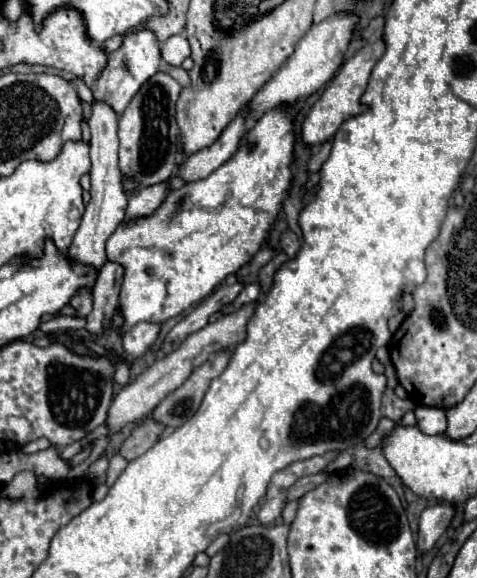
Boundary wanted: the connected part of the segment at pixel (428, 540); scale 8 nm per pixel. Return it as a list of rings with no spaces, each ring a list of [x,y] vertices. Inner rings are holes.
[[[439,502],[435,506],[429,506],[421,512],[419,518],[419,536],[417,536],[417,546],[421,552],[429,552],[439,536],[447,530],[451,524],[451,518],[455,516],[455,506],[449,502]]]

